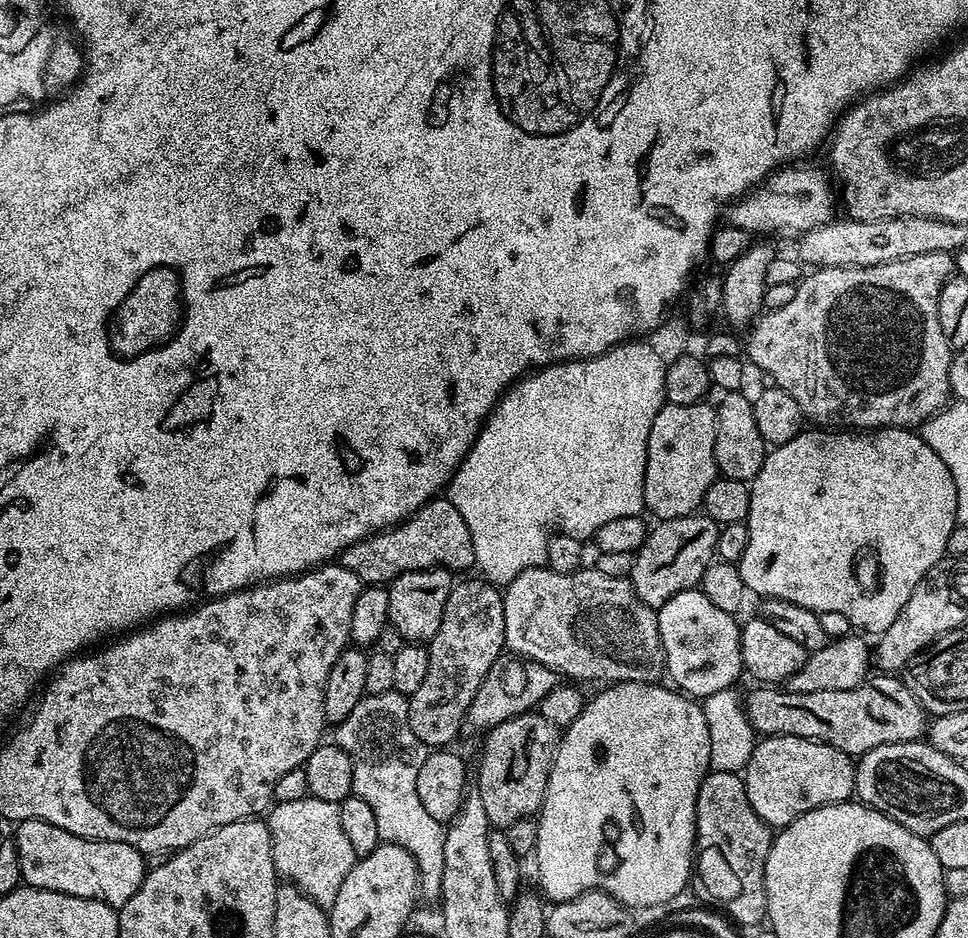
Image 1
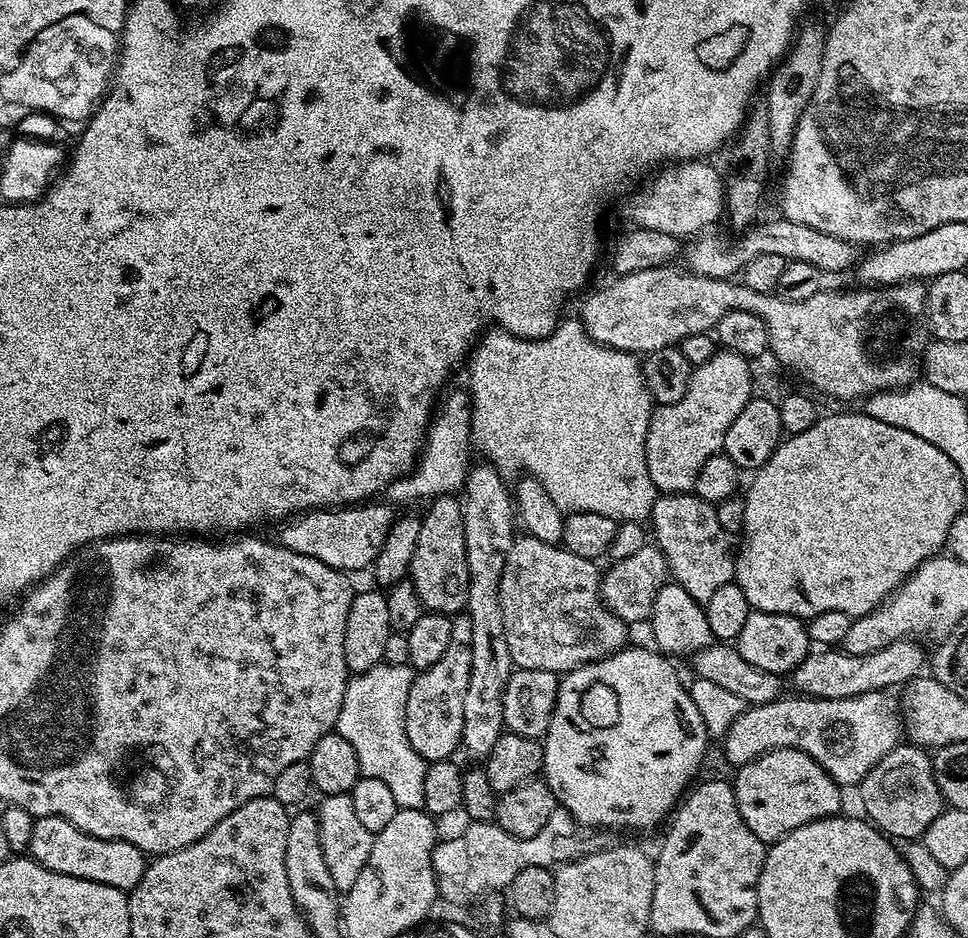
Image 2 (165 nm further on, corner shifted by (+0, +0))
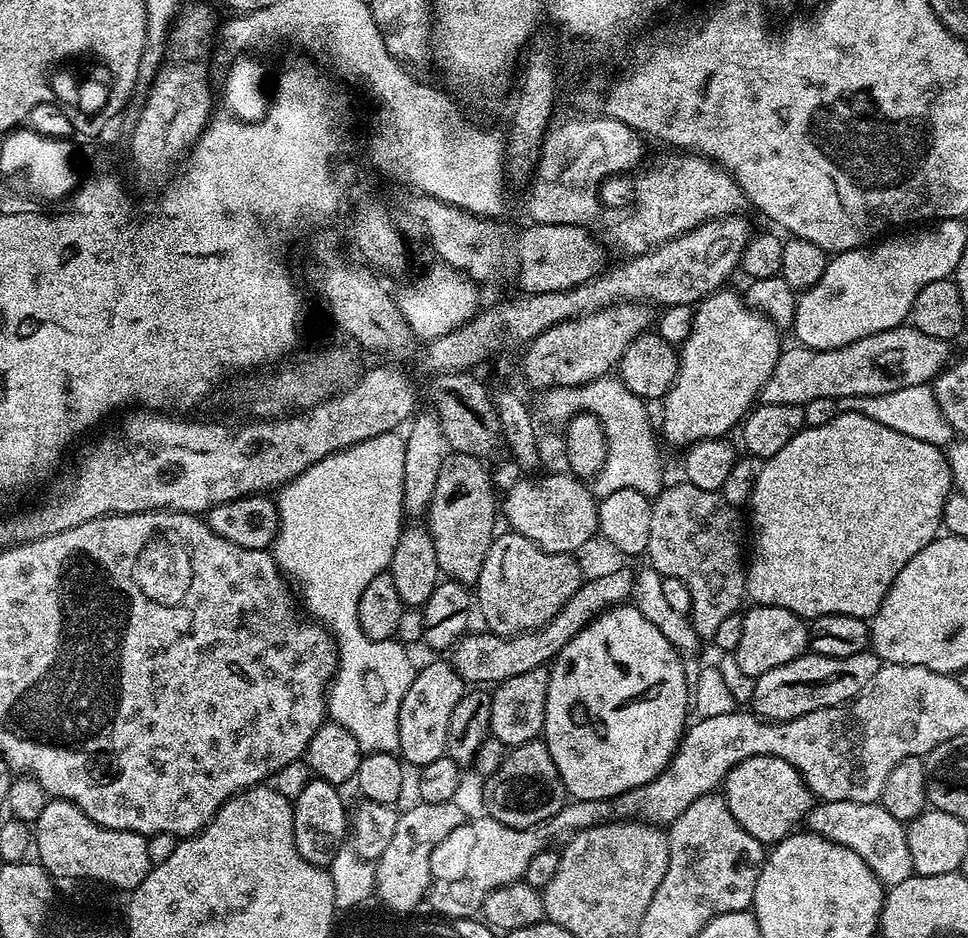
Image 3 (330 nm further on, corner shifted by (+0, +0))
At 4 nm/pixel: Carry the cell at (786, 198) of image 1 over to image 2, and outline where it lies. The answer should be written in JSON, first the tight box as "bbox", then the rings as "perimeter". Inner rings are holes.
{"bbox":[628,158,725,238],"perimeter":[[[701,158],[661,167],[647,181],[649,184],[645,188],[633,194],[628,204],[628,216],[633,220],[631,223],[638,228],[658,230],[679,238],[692,238],[711,229],[715,225],[712,223],[725,215],[725,177],[708,163],[712,162]]]}

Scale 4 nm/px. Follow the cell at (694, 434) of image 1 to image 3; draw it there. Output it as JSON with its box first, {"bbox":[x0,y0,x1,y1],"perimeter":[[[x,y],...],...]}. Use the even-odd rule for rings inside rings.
{"bbox":[662,290,782,446],"perimeter":[[[717,290],[710,296],[705,296],[699,304],[694,308],[694,326],[690,330],[690,338],[686,338],[686,342],[679,349],[678,355],[680,357],[680,369],[676,375],[676,381],[672,383],[672,389],[668,391],[668,395],[662,401],[664,407],[664,436],[672,444],[681,444],[687,446],[689,444],[697,444],[700,440],[706,438],[714,438],[715,436],[724,438],[729,435],[728,431],[732,427],[739,425],[744,417],[748,415],[750,409],[757,403],[758,397],[764,384],[770,378],[770,374],[774,370],[774,366],[778,362],[780,353],[782,351],[782,343],[780,344],[781,329],[773,324],[763,312],[756,311],[755,308],[746,303],[745,297],[740,296],[736,292],[728,292],[729,290]]]}

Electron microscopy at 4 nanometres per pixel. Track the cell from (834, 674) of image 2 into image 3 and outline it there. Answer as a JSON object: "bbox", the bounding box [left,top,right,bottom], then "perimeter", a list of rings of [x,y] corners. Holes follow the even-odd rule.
{"bbox":[750,651,882,720],"perimeter":[[[871,651],[850,654],[850,658],[805,654],[755,677],[750,708],[762,720],[793,720],[814,710],[836,708],[839,704],[847,704],[859,692],[865,692],[881,666],[882,662]]]}

